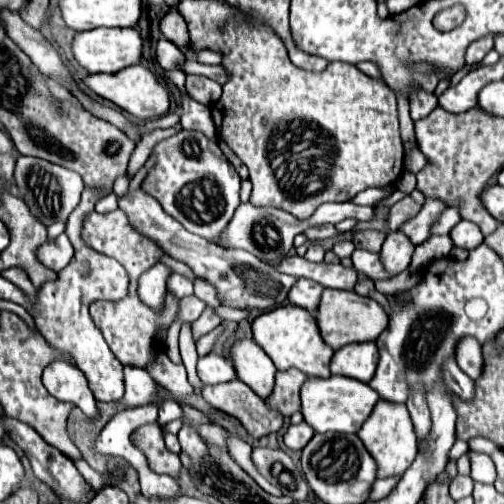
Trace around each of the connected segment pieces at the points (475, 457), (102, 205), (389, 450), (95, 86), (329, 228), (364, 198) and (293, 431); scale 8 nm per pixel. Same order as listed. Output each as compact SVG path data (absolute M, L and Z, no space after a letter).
M469 451L467 455L471 459L471 477L475 481L481 481L481 483L493 483L495 481L495 465L493 465L493 461L487 455L475 453L475 451Z
M115 193L107 195L105 199L101 199L95 205L95 211L99 211L99 213L109 213L109 211L115 211L115 209L117 209L117 197L115 197Z
M379 399L373 413L367 417L367 421L363 423L357 435L361 437L373 459L377 461L379 477L403 475L417 457L417 437L413 437L413 423L407 405L403 403L389 403L385 399Z
M133 65L129 69L121 69L119 73L107 75L107 73L97 73L97 75L89 75L83 79L85 85L97 93L99 97L115 103L117 107L121 107L123 111L127 111L129 115L147 121L147 119L157 119L163 117L169 111L169 91L167 87L143 65Z
M319 225L319 227L313 227L313 229L307 229L305 235L311 239L311 237L317 237L317 239L331 239L331 237L337 237L341 235L335 225Z
M365 189L353 197L353 203L355 205L375 205L377 201L381 201L385 197L387 197L387 193L383 193L381 189Z
M303 421L303 423L299 423L299 425L291 425L289 429L287 429L287 433L285 433L285 445L289 447L289 449L297 449L297 451L301 451L309 441L311 441L311 437L313 437L313 429Z

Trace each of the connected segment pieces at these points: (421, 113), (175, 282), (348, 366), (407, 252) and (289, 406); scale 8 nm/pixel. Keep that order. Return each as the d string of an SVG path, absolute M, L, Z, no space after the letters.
M413 85L413 91L409 91L409 103L411 103L411 119L417 121L419 117L425 117L433 107L437 107L437 97Z
M171 275L169 281L167 281L167 289L177 295L177 297L187 297L187 295L193 295L193 285L191 281L185 277L185 275Z
M349 343L335 351L331 361L333 375L345 375L369 383L379 363L379 349L375 343Z
M389 233L381 247L381 259L385 261L385 269L389 269L389 273L393 275L405 271L411 265L415 247L417 245L411 243L411 239L405 233Z
M289 369L289 371L277 373L273 397L267 399L269 407L281 411L285 417L291 417L295 411L299 411L301 409L299 389L305 379L307 379L307 375L299 369Z

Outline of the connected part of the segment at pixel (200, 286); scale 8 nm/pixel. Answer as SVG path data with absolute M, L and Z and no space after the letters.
M195 277L193 279L193 285L195 285L195 297L203 299L209 307L219 307L221 305L219 293L217 293L217 289L209 281L205 281L201 277Z

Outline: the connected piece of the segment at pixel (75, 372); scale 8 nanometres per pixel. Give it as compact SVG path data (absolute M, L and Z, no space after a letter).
M55 359L45 367L43 385L55 399L77 405L87 417L97 417L97 401L89 389L87 377L81 369L67 363L65 359Z

